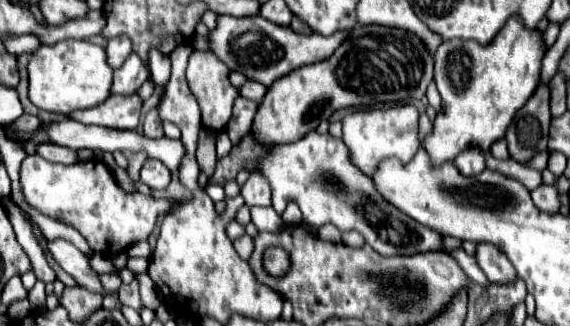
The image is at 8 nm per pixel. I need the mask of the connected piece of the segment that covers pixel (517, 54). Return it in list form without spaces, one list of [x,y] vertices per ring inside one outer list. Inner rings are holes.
[[[511,16],[505,26],[499,30],[499,34],[493,38],[491,44],[483,46],[477,40],[447,40],[443,42],[435,52],[435,82],[437,90],[443,98],[443,114],[437,114],[433,122],[433,132],[423,140],[423,148],[429,152],[433,164],[443,164],[447,160],[455,160],[455,156],[465,146],[483,146],[487,154],[487,168],[499,170],[502,174],[519,180],[529,191],[542,185],[541,173],[529,168],[513,159],[498,160],[489,154],[489,144],[495,140],[501,140],[505,136],[507,124],[511,124],[515,112],[523,108],[523,104],[531,98],[531,92],[535,92],[541,76],[541,62],[547,54],[547,46],[543,40],[543,32],[535,28],[527,28],[519,16]]]

